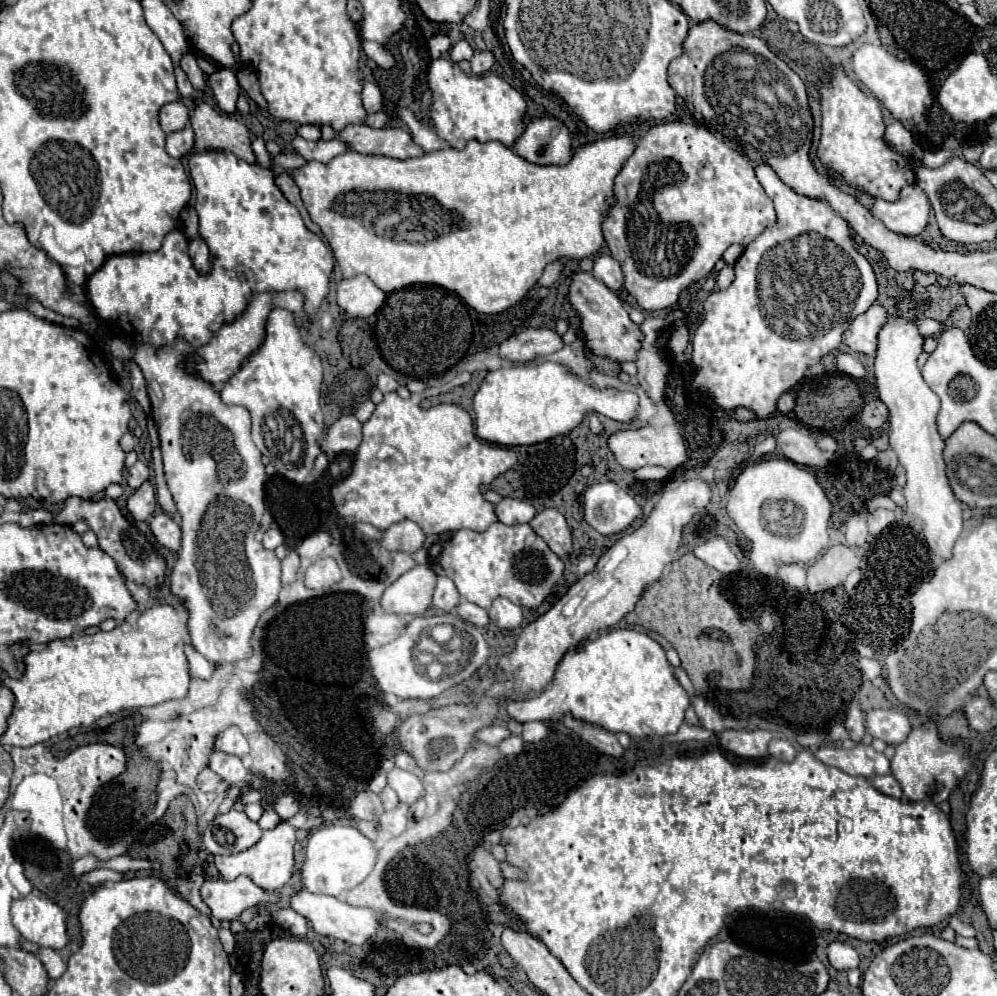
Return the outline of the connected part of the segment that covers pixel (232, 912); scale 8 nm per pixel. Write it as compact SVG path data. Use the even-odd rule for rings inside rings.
M246 875L234 881L224 881L222 877L206 879L200 887L200 895L218 921L234 921L246 909L282 901L280 893L258 887Z

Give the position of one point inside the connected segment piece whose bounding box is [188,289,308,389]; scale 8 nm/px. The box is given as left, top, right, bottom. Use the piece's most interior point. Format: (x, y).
(235, 342)

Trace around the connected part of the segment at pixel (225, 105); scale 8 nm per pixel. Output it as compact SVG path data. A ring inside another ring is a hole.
M220 69L208 77L208 83L214 91L216 103L224 113L232 113L236 109L236 99L240 95L240 85L236 75L230 69Z

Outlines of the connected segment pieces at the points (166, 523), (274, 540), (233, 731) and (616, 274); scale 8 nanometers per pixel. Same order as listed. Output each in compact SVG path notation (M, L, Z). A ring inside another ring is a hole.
M158 513L152 517L150 521L150 527L154 531L154 537L158 539L158 543L162 547L168 547L172 551L178 551L180 549L180 541L182 541L182 529L180 525L172 519L172 515L168 513Z
M278 525L268 527L268 529L266 529L266 533L264 533L262 543L264 543L264 547L266 547L266 549L276 549L278 545L282 545L282 543L284 543L284 535L282 535L280 527L278 527Z
M230 725L226 731L220 733L218 749L232 753L232 755L238 755L238 757L244 757L248 753L248 741L236 725Z
M598 255L594 259L592 275L598 281L602 281L608 289L612 289L612 291L618 291L624 285L624 277L622 277L620 263L612 255Z

